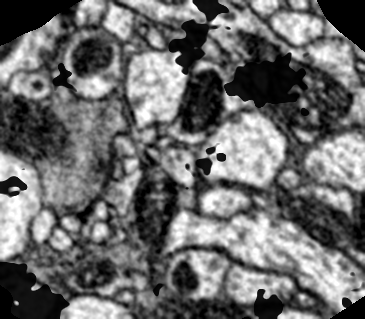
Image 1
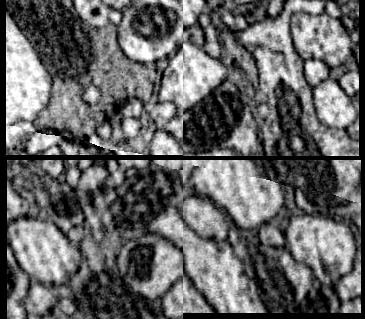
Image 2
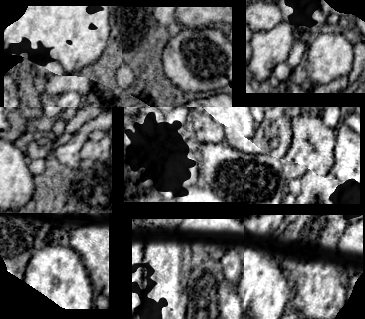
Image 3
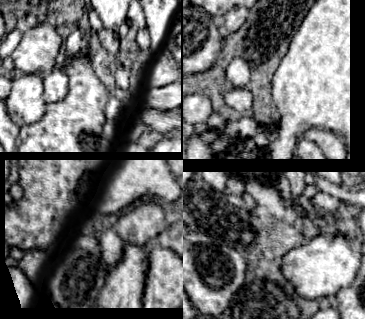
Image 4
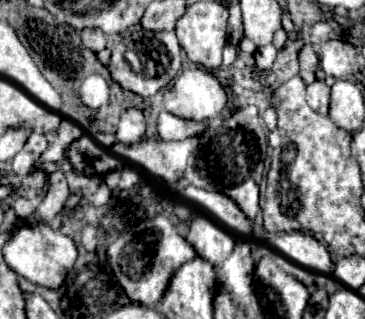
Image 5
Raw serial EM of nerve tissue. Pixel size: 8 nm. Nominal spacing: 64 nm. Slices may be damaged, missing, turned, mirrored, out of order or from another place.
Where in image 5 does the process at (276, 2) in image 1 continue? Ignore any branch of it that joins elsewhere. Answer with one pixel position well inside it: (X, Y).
(319, 93)

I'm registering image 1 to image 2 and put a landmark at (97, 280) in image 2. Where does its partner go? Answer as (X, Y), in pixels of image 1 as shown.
(161, 316)

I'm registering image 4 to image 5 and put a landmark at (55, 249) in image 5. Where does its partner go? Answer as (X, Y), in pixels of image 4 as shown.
(304, 265)

